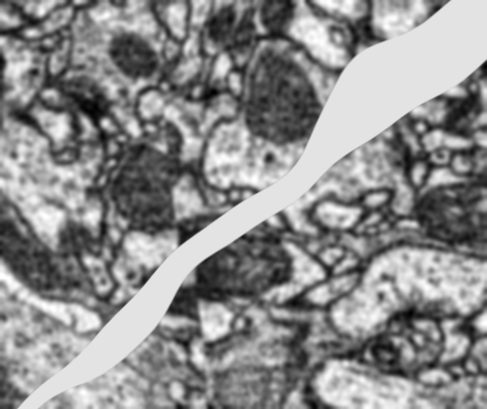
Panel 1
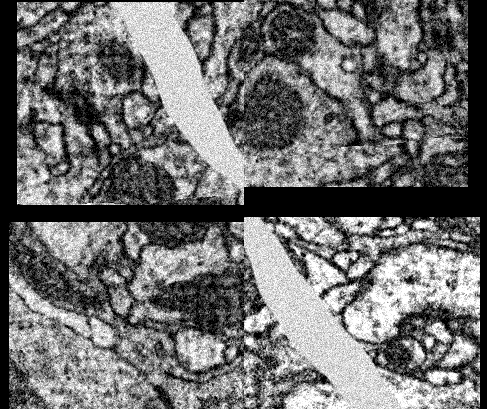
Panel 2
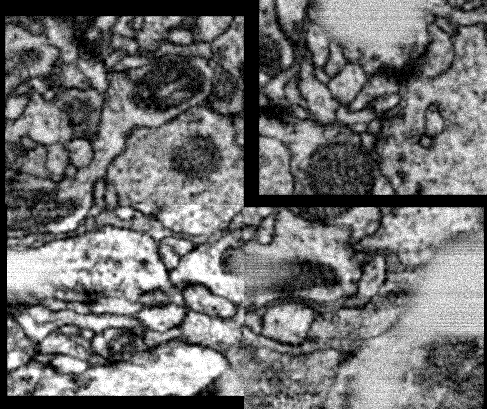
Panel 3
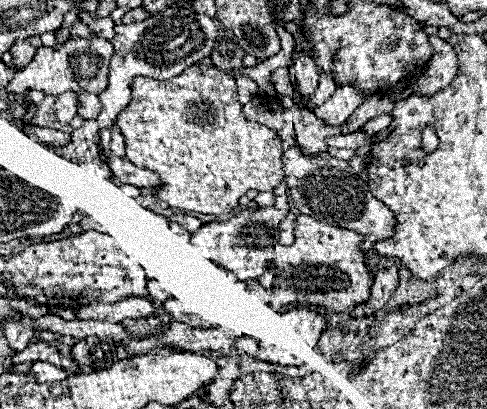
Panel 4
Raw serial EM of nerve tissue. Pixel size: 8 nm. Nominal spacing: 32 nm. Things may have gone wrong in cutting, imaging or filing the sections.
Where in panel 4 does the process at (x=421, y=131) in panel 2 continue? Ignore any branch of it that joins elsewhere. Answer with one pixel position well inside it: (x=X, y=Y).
(x=65, y=106)

